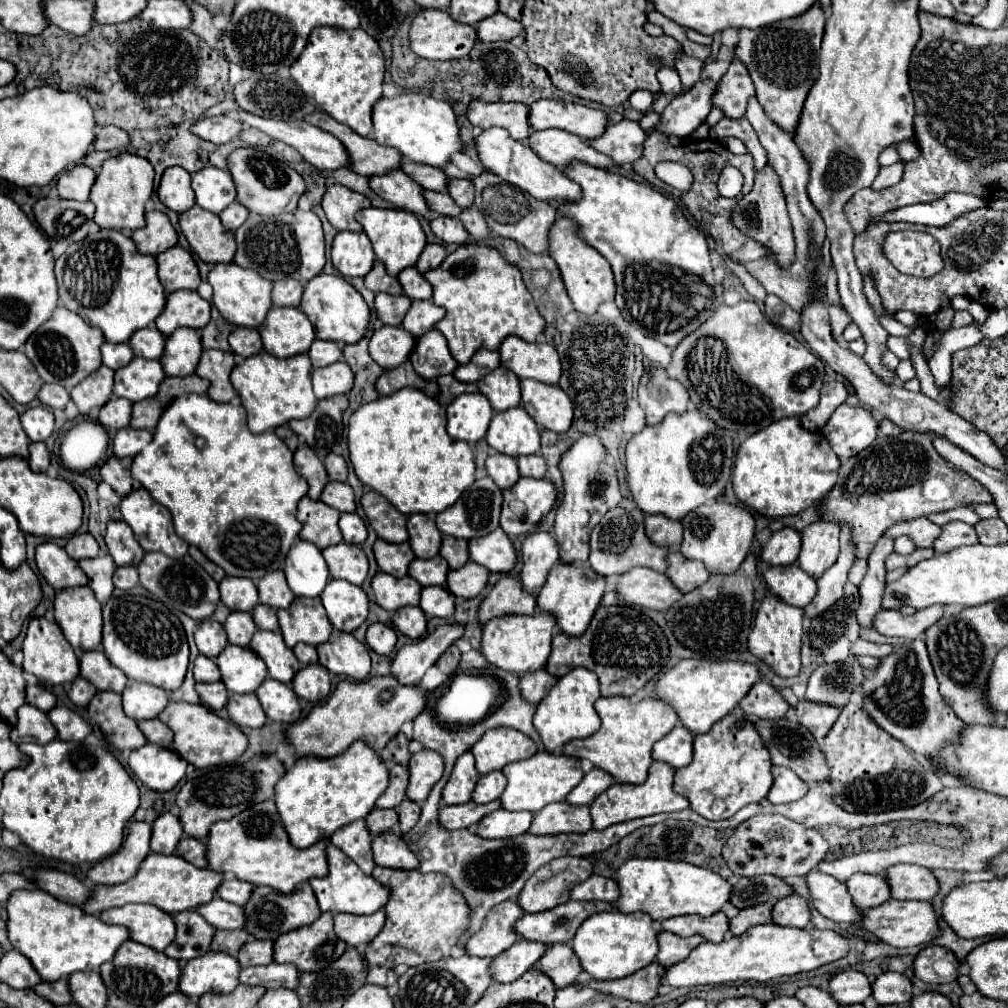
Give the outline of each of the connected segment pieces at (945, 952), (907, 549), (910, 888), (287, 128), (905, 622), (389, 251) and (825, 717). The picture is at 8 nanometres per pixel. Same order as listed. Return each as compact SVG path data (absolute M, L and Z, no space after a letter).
M927 945L915 957L913 969L925 983L951 983L959 975L959 961L947 947Z
M907 536L897 537L894 540L894 551L899 554L908 555L915 551L915 549L914 542Z
M895 865L885 873L893 899L931 901L939 893L939 881L933 871L921 865Z
M239 113L239 119L243 121L243 125L255 127L255 129L267 133L269 137L295 147L303 155L303 159L317 169L329 169L329 171L335 171L339 167L351 169L351 157L347 155L347 149L343 147L343 143L339 143L339 139L335 139L331 133L327 133L307 121L271 121L271 119L251 115L251 113Z
M943 605L927 607L917 611L915 615L901 615L899 611L881 611L875 617L875 629L889 637L903 637L903 639L917 639L927 631L927 627L935 625L943 615Z
M363 209L355 215L355 219L363 225L363 231L367 233L369 241L373 243L373 251L377 259L383 261L389 275L397 275L399 271L411 267L417 263L423 247L425 247L425 233L421 229L419 219L403 209Z
M809 701L797 703L797 719L803 727L807 727L815 739L827 737L827 731L835 725L835 719L839 717L839 709L831 705L817 705Z

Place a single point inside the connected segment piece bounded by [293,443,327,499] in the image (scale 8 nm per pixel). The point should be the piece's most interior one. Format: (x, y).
(306, 462)

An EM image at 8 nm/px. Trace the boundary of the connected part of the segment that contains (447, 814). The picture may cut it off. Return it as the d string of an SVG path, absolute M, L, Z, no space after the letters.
M499 799L485 805L477 805L471 801L463 805L443 805L439 811L439 821L445 829L467 829L495 809L499 809Z

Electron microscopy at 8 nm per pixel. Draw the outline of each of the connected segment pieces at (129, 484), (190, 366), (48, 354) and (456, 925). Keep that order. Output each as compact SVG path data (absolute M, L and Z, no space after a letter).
M109 459L107 463L101 465L101 479L109 483L121 499L137 489L137 483L131 479L129 467L131 459Z
M179 329L171 333L165 339L163 355L159 357L159 363L163 363L165 375L191 375L195 373L195 367L201 357L201 345L199 335L195 329Z
M57 307L53 317L31 335L25 343L25 355L35 365L39 377L45 383L59 383L67 391L71 391L79 381L83 381L89 373L101 367L101 353L99 347L105 341L103 333L97 327L87 325L77 313L67 311L65 307Z
M379 865L373 871L373 877L391 887L391 899L385 907L387 923L365 951L369 967L383 965L387 969L393 969L401 963L415 967L451 955L451 949L467 931L467 923L471 919L471 907L467 907L463 895L451 887L451 879L439 873L423 875L417 869L395 871Z

